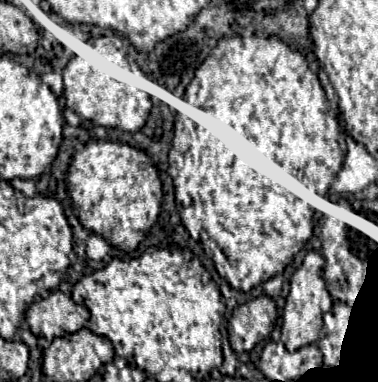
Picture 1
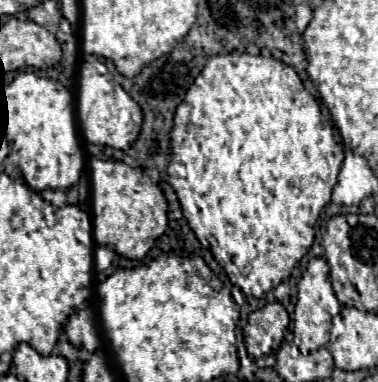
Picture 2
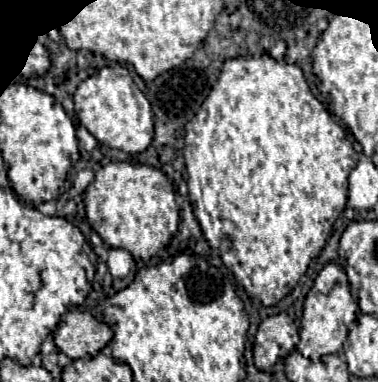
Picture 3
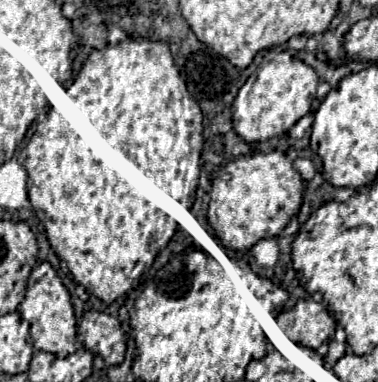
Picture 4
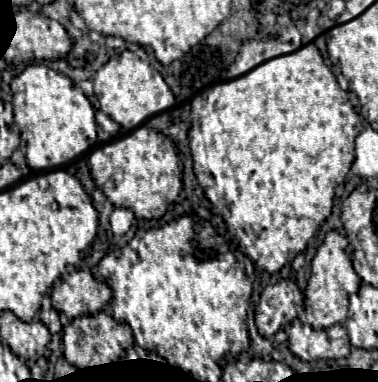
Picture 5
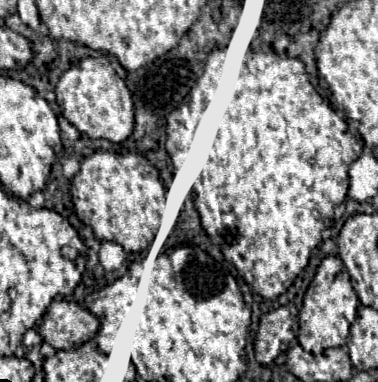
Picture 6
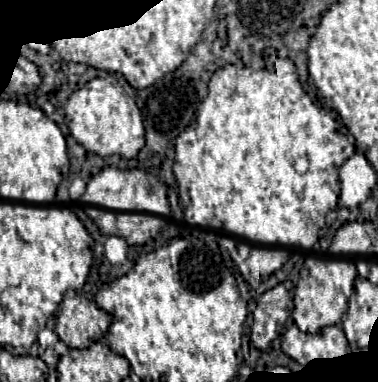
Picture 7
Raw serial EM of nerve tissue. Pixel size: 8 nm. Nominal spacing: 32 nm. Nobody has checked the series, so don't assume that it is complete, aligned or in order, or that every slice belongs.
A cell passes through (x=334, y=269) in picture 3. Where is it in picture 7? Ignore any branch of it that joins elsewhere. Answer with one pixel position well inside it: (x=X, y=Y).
(x=328, y=276)

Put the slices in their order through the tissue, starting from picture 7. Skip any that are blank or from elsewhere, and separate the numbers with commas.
7, 6, 3, 4, 5, 2, 1

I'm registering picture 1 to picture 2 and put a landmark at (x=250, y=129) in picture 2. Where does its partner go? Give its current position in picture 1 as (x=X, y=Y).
(x=255, y=110)

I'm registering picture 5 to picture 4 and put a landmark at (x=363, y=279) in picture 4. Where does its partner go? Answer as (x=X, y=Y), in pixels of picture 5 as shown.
(x=28, y=251)

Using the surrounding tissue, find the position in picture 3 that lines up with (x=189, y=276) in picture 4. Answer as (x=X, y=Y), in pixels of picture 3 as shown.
(x=189, y=279)

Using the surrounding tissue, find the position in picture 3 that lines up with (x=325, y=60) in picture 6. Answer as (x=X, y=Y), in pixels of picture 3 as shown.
(x=323, y=66)

